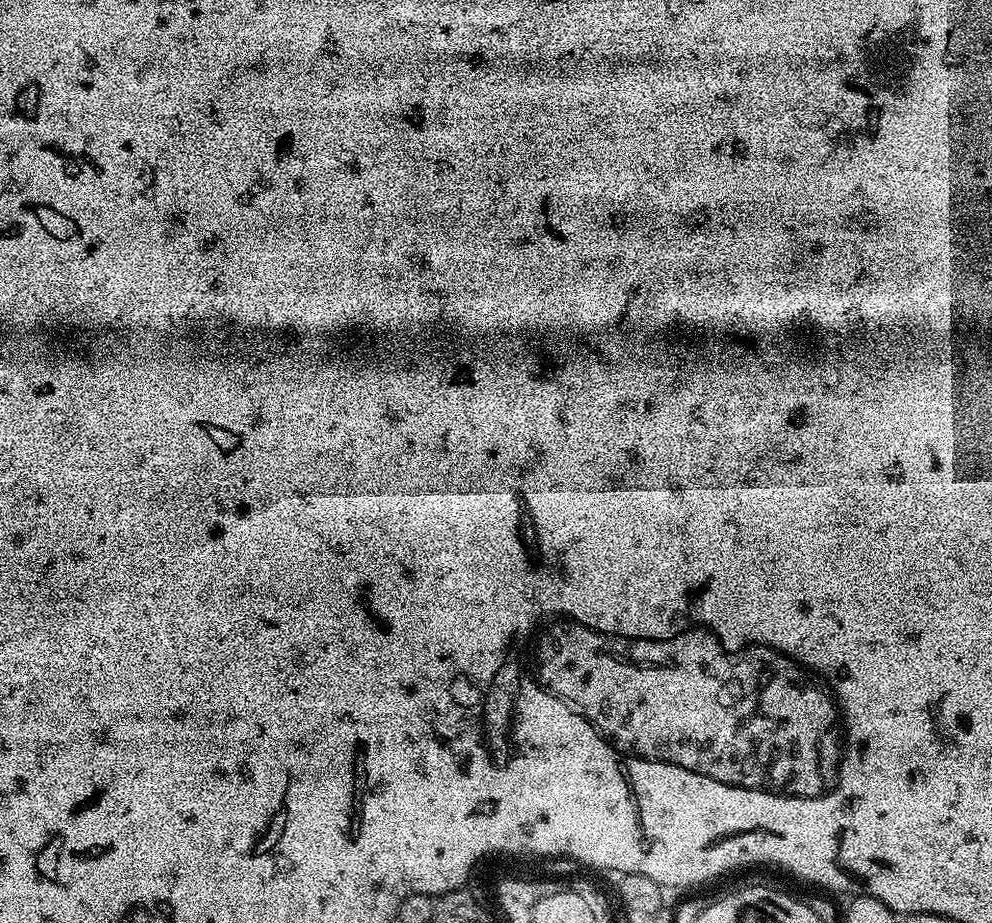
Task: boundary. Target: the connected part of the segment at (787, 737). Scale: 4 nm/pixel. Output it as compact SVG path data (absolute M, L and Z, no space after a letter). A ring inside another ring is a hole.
M544 612L544 616L532 616L524 640L520 640L520 652L516 652L516 664L524 672L524 680L544 692L544 700L552 700L556 708L572 712L576 720L584 720L592 728L592 736L616 756L616 760L636 760L636 764L664 764L664 768L676 768L676 772L692 772L700 780L712 780L720 788L732 788L732 792L760 792L760 796L772 796L772 800L805 800L822 798L832 791L840 775L842 755L842 728L838 723L838 705L823 687L819 688L809 673L797 664L791 656L775 652L772 648L749 646L743 652L727 652L711 632L699 627L688 628L682 634L674 634L669 640L637 640L625 642L612 632L604 633L604 628L592 628L584 620L576 620L572 612Z

